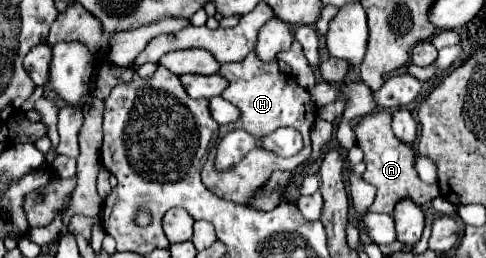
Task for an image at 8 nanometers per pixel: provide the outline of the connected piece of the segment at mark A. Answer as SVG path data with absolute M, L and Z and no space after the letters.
M372 112L364 116L356 126L356 140L364 152L364 162L366 162L366 172L362 174L362 178L368 184L374 184L376 188L376 200L370 206L370 212L392 214L396 202L402 198L412 198L418 206L422 206L426 202L432 202L436 196L440 196L440 190L436 184L428 184L420 180L416 170L412 168L412 150L396 142L390 122L392 122L390 112Z

